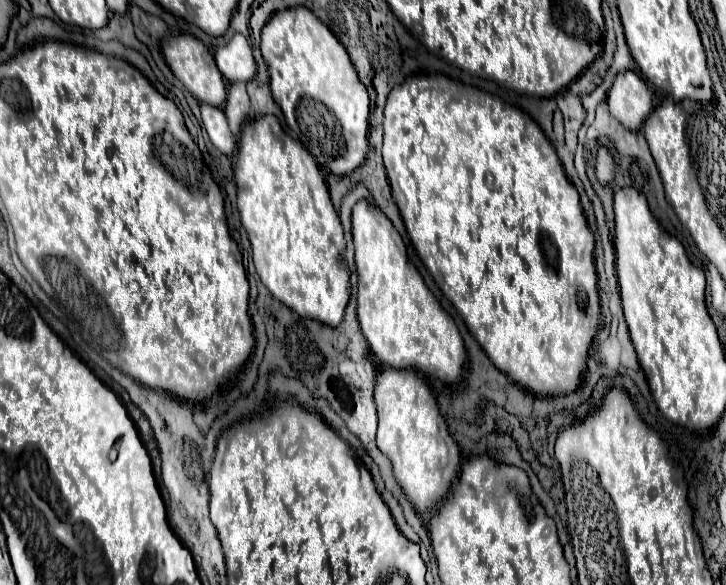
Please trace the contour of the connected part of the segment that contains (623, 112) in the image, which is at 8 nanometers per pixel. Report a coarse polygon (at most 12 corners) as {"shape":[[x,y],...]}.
{"shape":[[629,69],[607,93],[611,115],[631,131],[653,107],[647,83]]}

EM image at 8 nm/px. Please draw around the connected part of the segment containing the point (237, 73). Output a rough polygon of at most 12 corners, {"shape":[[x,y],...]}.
{"shape":[[241,33],[215,51],[229,83],[251,81],[257,71]]}

